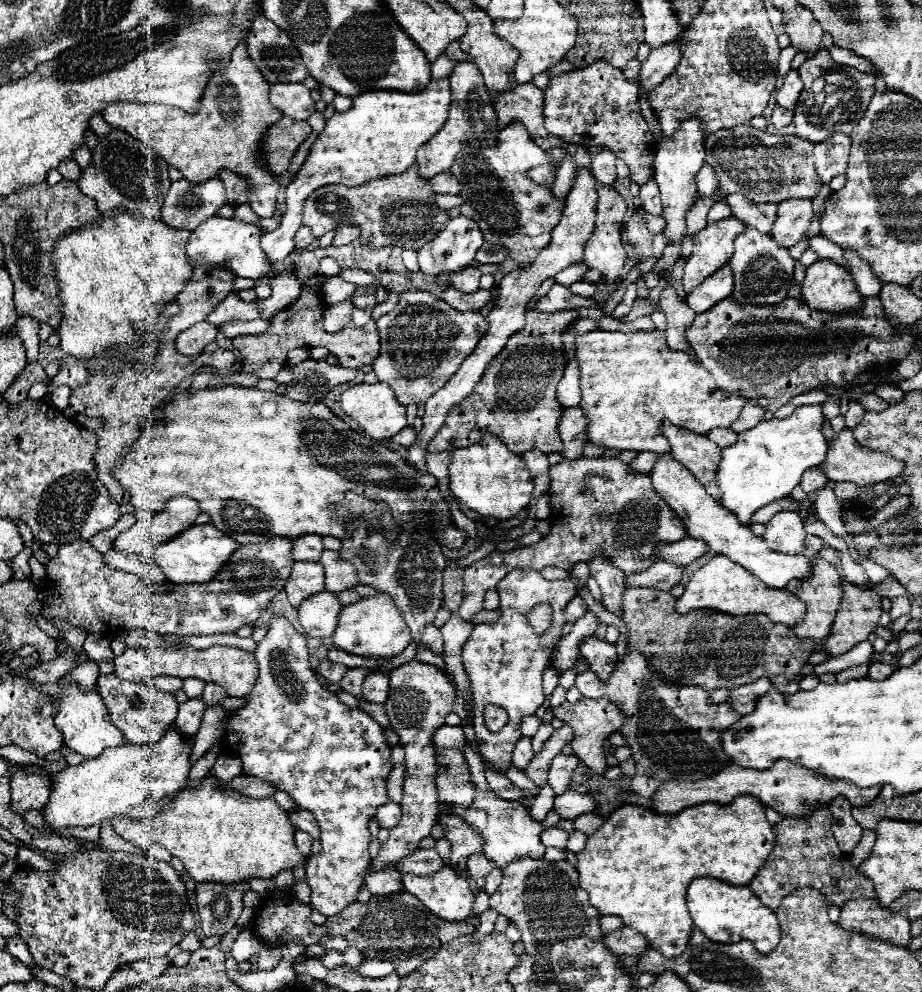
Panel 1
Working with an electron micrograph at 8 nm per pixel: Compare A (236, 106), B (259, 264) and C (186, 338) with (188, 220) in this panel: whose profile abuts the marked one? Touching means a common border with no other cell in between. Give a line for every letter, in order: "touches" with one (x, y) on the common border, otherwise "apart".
A: touches (200, 182)
B: touches (202, 222)
C: apart

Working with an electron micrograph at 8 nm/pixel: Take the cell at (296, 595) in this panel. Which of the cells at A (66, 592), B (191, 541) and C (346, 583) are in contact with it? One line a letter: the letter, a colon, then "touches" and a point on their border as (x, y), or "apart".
A: touches (288, 576)
B: apart
C: touches (323, 574)

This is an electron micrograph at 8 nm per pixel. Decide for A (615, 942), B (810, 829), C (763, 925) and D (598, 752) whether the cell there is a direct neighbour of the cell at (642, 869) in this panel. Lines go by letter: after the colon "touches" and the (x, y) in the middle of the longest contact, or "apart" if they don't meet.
A: touches (640, 933)
B: touches (767, 857)
C: touches (706, 876)
D: apart

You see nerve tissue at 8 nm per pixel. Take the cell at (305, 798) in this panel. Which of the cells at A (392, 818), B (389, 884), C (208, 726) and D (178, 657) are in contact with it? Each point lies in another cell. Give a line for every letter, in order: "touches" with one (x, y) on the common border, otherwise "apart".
A: touches (380, 806)
B: touches (366, 876)
C: touches (225, 727)
D: touches (257, 675)

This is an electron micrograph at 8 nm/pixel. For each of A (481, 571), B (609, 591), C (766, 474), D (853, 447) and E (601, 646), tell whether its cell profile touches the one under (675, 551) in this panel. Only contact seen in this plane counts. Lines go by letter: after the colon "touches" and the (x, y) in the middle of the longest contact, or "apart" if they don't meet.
A: touches (668, 544)
B: apart
C: apart
D: apart
E: apart

